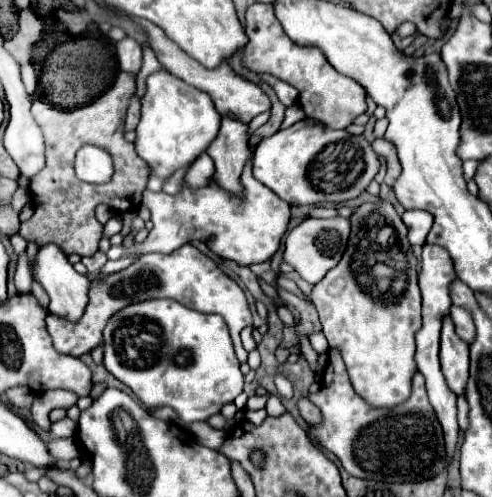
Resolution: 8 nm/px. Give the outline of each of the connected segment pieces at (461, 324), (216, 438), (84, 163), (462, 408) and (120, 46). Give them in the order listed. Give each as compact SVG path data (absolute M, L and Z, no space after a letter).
M451 306L451 318L457 330L457 336L465 340L465 344L469 344L471 340L475 340L475 324L471 318L471 312L467 308L461 306Z
M207 422L189 424L189 430L193 432L193 435L201 446L207 446L211 450L219 450L223 446L223 438L227 438L227 434L223 430L211 428Z
M81 148L75 160L77 178L89 184L105 184L113 176L111 156L99 148Z
M463 396L457 398L457 418L459 418L459 426L461 430L467 428L467 412L469 412L469 406L467 406L467 400Z
M123 38L117 42L117 64L121 72L137 76L141 70L141 44L133 38Z

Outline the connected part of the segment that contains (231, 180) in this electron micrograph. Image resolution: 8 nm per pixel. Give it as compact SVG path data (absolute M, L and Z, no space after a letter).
M221 118L221 128L215 140L209 144L207 154L215 162L215 180L231 194L241 194L241 172L253 154L249 150L249 124L239 120Z

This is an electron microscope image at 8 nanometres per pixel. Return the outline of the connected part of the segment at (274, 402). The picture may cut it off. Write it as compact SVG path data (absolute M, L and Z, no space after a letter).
M271 396L271 398L267 400L265 410L267 410L267 414L269 414L269 416L273 416L273 418L277 418L277 416L281 416L281 414L285 412L285 408L283 408L283 404L281 404L279 396Z

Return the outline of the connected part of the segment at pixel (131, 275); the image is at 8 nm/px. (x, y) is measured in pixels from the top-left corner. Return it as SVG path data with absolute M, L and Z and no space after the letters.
M185 244L171 254L143 254L135 264L131 264L121 272L111 274L105 282L93 280L89 292L89 304L79 322L73 324L55 316L47 316L47 330L53 338L53 346L61 354L71 354L71 356L81 356L85 352L91 352L95 346L103 342L101 340L103 326L107 324L107 318L115 314L115 310L121 310L131 302L139 302L147 298L175 298L177 302L189 306L191 310L223 316L225 324L229 326L229 334L239 362L247 362L247 352L239 340L239 332L251 326L251 310L247 298L243 290L229 276L225 276L211 258L201 254L191 244Z

